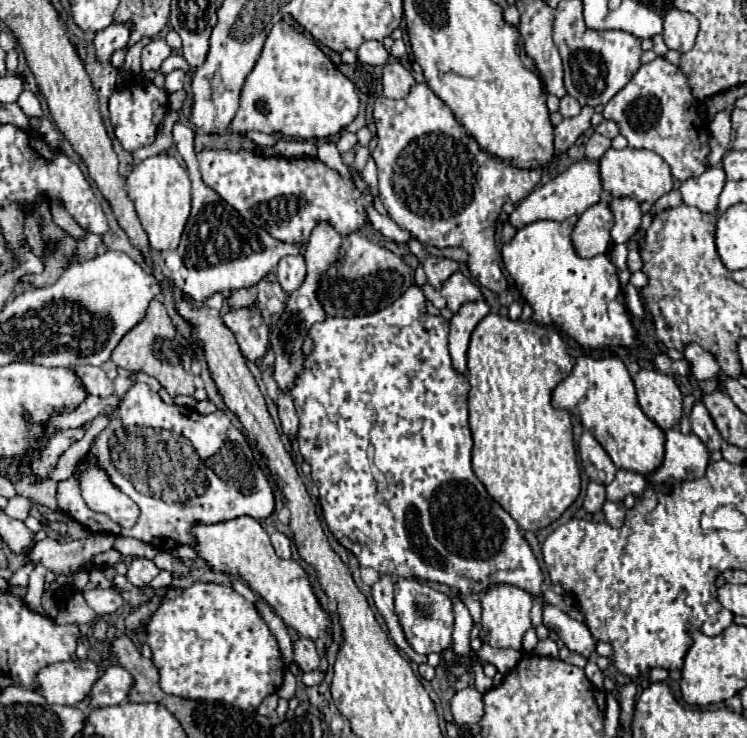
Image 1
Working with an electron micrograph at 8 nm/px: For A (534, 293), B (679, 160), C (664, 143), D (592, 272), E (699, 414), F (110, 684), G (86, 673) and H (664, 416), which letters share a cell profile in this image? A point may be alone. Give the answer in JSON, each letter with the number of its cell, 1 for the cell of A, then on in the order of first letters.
{"A":1,"B":2,"C":2,"D":1,"E":3,"F":4,"G":5,"H":6}

